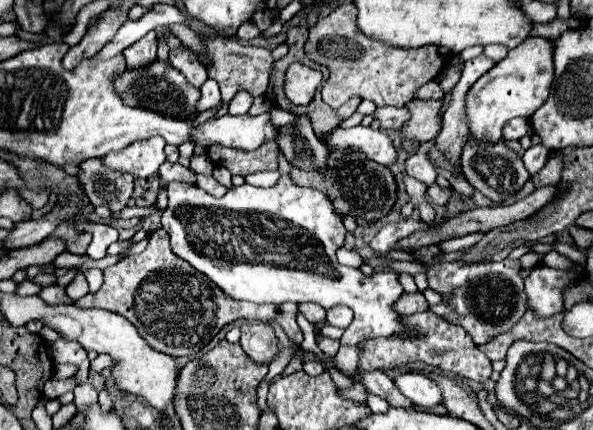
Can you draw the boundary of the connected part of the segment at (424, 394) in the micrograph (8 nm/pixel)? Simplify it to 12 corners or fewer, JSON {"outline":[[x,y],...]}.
{"outline":[[419,372],[395,384],[419,408],[443,404],[443,392]]}

